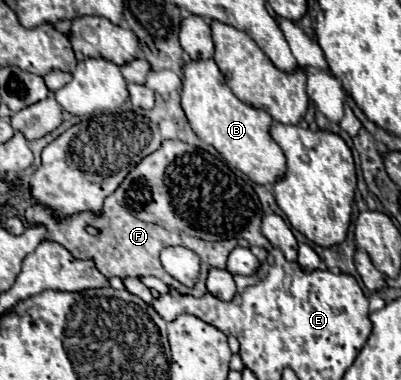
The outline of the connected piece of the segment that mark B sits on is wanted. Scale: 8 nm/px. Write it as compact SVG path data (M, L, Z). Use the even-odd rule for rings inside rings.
M196 60L184 66L182 108L200 140L214 146L220 156L260 186L276 184L286 174L286 158L270 136L272 116L240 102L228 88L214 60Z

